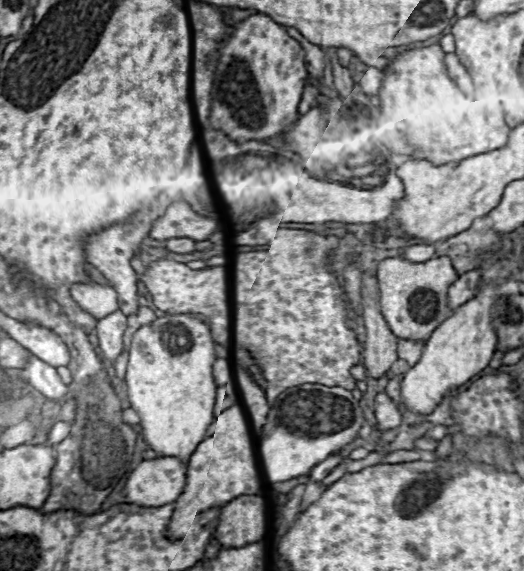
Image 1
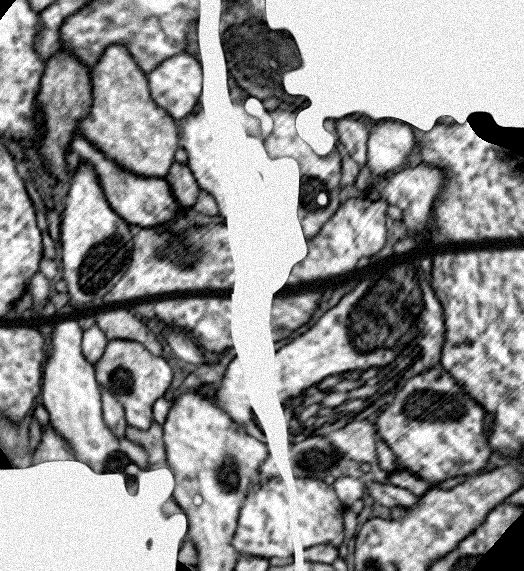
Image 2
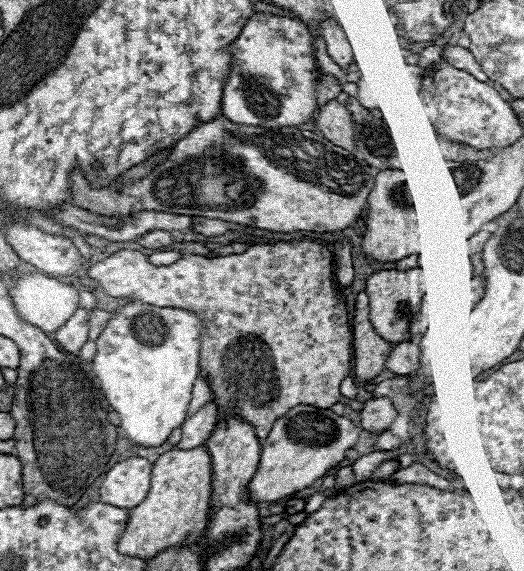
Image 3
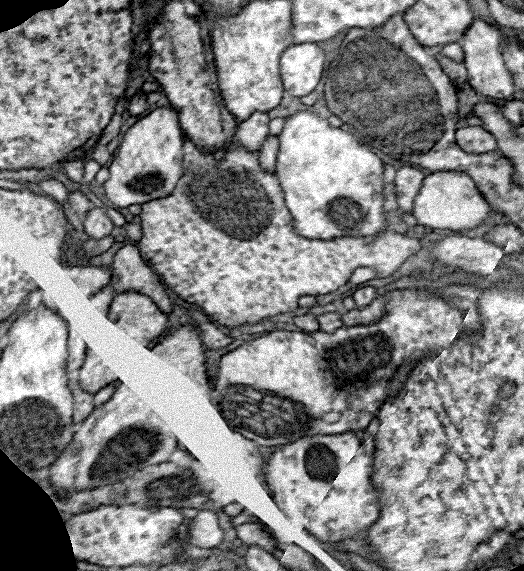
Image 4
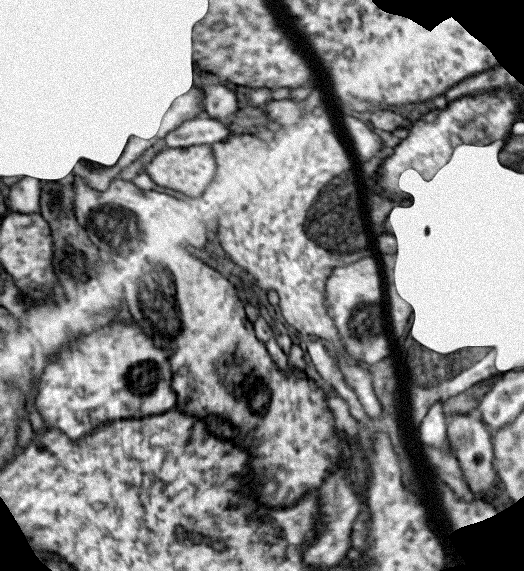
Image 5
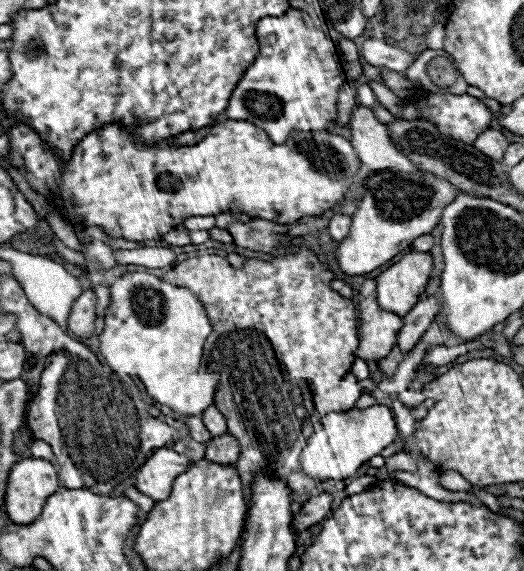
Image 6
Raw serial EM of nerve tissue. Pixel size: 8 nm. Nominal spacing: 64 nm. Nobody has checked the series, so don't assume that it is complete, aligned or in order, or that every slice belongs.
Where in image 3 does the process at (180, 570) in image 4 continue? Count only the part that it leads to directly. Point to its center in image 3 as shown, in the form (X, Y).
(461, 58)

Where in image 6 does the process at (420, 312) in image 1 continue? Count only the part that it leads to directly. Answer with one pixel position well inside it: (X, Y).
(400, 289)

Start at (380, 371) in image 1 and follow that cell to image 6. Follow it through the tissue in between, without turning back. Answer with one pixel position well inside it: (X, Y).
(379, 329)

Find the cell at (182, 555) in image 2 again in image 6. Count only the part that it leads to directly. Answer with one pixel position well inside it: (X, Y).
(494, 144)

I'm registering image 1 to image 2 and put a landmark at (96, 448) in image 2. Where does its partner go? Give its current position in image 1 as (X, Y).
(495, 288)

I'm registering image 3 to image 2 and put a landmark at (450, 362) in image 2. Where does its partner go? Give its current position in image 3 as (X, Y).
(212, 101)

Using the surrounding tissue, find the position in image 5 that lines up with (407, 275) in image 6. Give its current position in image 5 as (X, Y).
(173, 172)

